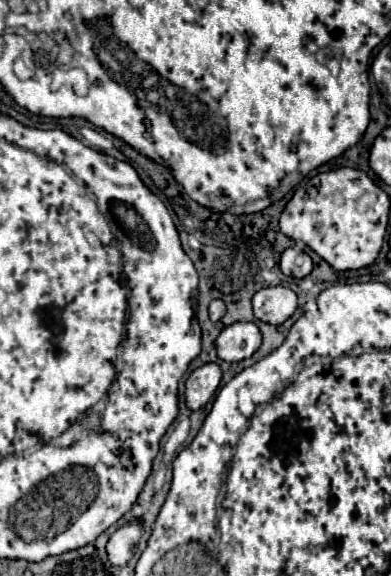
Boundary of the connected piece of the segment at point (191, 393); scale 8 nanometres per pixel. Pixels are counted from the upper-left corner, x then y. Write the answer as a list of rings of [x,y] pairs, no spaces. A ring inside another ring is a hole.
[[[205,363],[191,371],[191,375],[185,381],[185,399],[187,407],[197,411],[203,409],[205,403],[213,397],[215,389],[221,381],[221,367],[217,363]]]

